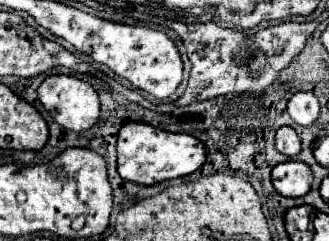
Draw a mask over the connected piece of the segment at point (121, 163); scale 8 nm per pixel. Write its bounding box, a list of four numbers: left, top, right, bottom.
[118,122,206,184]

